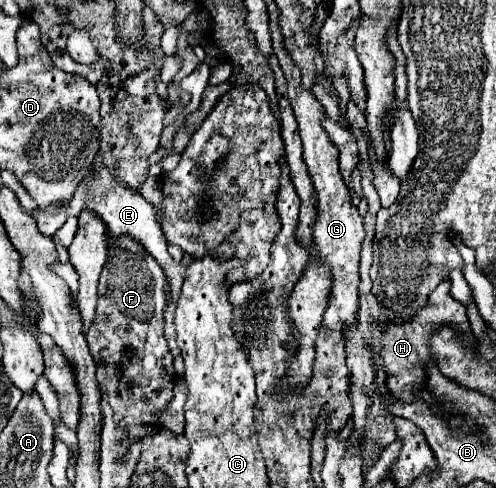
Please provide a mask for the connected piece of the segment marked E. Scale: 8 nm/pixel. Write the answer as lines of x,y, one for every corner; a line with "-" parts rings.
104,164
98,170
90,170
86,180
88,180
88,184
80,184
74,198
70,198
62,206
54,204
54,206
48,206
48,208
36,208
34,210
34,220
36,220
36,226
38,226
40,234
52,236
66,222
68,216
78,216
82,210
92,210
108,224
108,230
114,238
126,236
126,238
138,242
158,262
158,266
162,268
162,272
166,274
166,278
170,282
170,302
176,302
178,296
180,296
180,284
184,282
184,276
186,276
186,266
174,264
172,256
168,254
168,242
166,242
166,238
162,234
162,228
156,220
154,208
144,200
142,194
134,192
124,182
118,182
114,178
112,170

